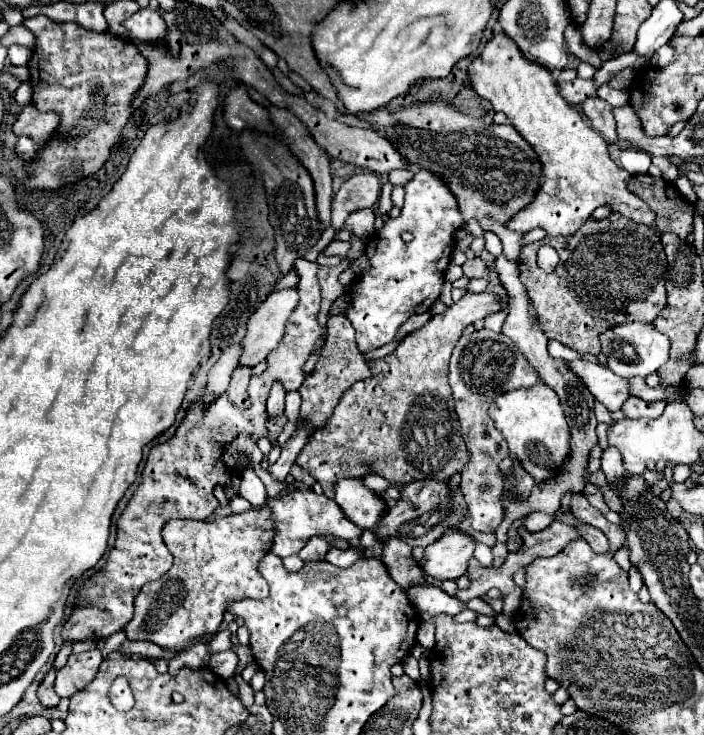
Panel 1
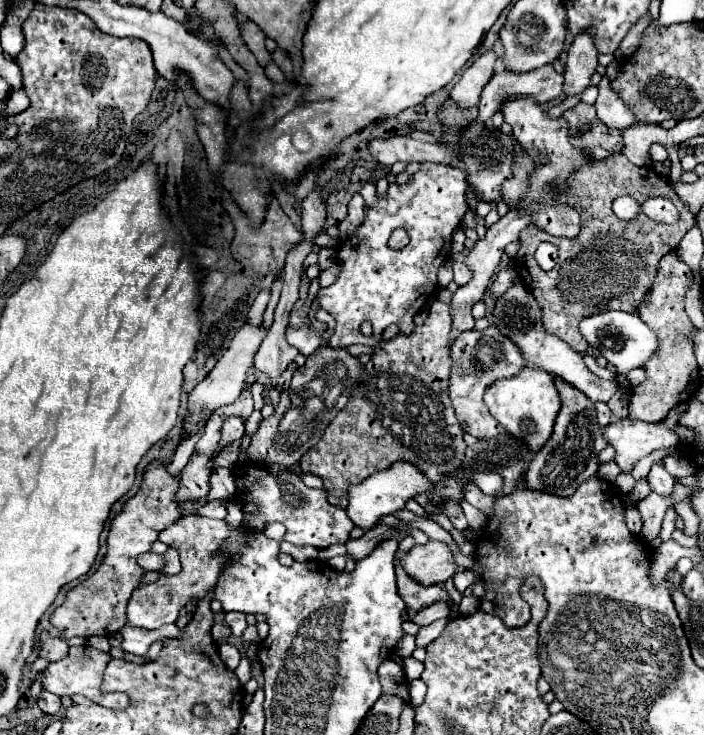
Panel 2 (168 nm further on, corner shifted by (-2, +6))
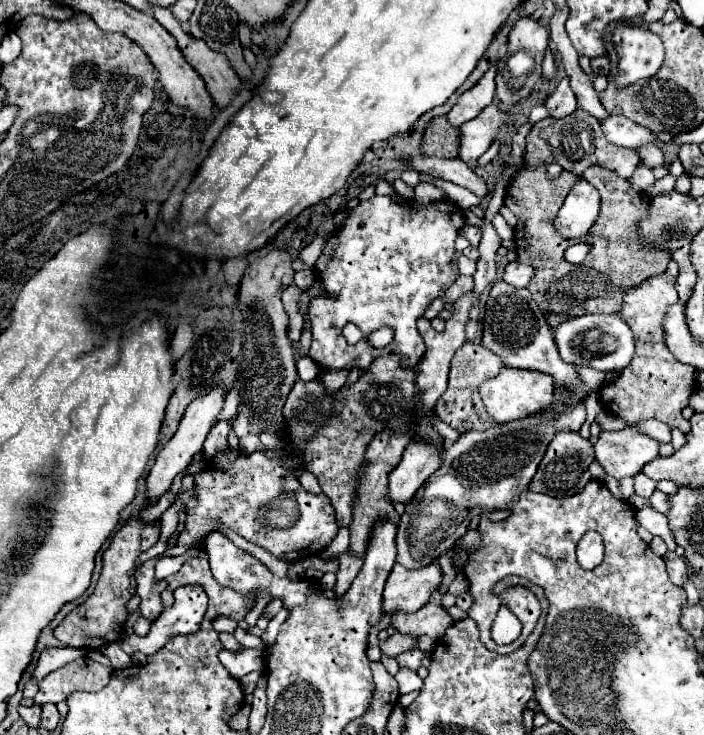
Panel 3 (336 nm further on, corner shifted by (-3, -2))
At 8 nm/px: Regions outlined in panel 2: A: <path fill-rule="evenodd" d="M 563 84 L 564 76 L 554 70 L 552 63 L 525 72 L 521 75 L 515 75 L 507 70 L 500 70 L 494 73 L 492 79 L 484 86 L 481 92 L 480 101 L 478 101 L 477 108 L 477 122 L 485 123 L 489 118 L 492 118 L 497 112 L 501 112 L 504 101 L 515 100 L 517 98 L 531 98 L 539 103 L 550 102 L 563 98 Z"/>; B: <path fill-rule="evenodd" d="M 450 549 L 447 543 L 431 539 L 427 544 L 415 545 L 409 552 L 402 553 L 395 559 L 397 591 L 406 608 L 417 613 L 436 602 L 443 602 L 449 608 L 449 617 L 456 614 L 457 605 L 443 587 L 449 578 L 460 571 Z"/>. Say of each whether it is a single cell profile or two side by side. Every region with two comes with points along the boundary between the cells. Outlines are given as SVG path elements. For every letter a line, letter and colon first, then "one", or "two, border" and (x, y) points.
A: one
B: two, border (398, 558), (402, 570), (411, 579), (423, 586), (443, 585)

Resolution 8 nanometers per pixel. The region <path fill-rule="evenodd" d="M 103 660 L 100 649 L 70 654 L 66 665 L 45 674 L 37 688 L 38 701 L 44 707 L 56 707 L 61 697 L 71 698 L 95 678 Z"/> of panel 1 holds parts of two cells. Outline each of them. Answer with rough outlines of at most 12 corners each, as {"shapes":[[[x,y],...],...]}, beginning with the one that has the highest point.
{"shapes":[[[100,649],[70,654],[54,691],[71,698],[95,678]],[[49,670],[37,688],[44,707],[56,707],[61,697],[55,694],[55,674]]]}

